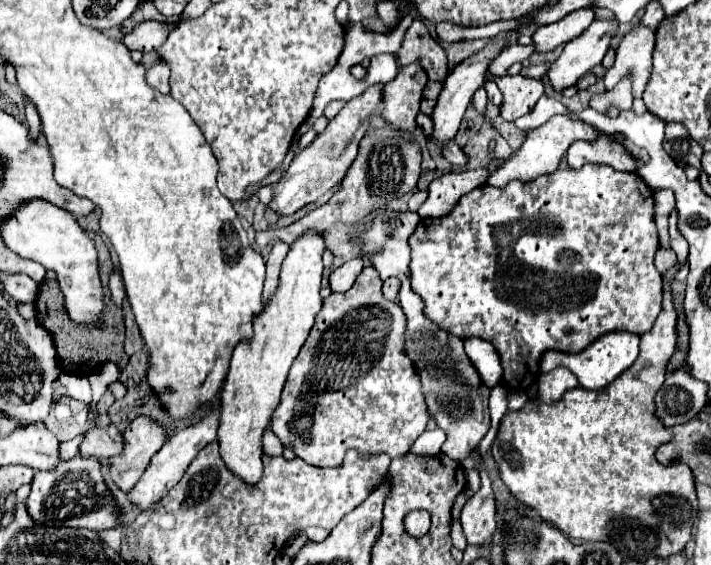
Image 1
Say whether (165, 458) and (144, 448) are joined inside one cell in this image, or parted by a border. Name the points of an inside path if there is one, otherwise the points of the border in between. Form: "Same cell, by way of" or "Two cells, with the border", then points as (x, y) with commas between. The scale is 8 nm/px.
Two cells, with the border (128, 494), (130, 489), (136, 486), (140, 477), (148, 468), (152, 457), (164, 446), (166, 440)

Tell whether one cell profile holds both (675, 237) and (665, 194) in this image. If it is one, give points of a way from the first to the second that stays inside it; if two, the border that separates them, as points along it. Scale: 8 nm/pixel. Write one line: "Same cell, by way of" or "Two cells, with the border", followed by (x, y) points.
Two cells, with the border (671, 250), (669, 218), (670, 213), (676, 210)

